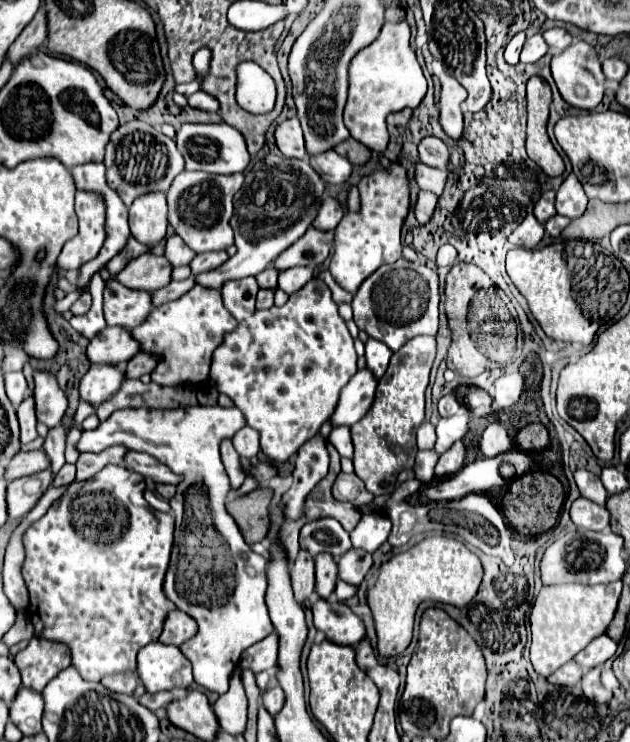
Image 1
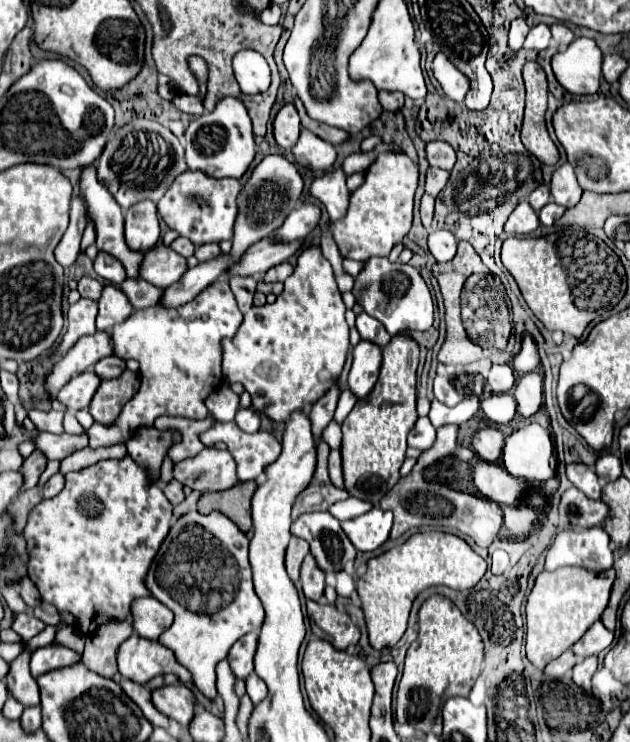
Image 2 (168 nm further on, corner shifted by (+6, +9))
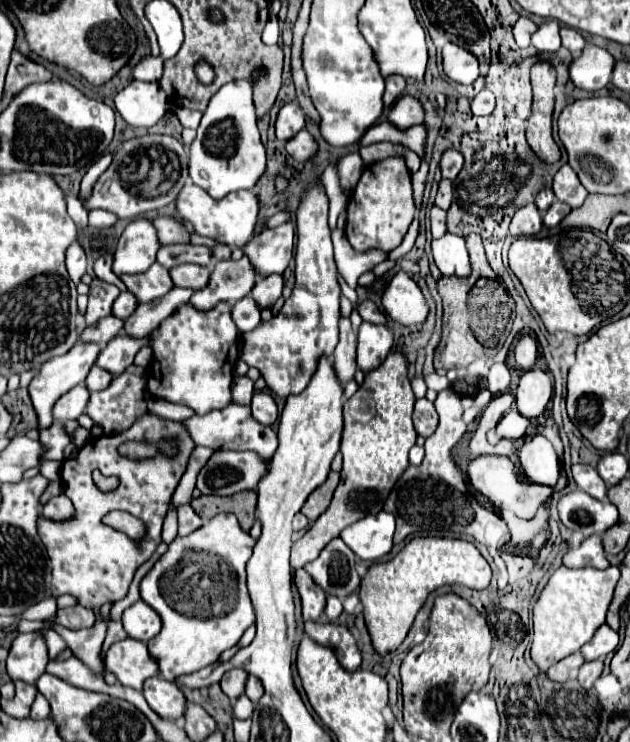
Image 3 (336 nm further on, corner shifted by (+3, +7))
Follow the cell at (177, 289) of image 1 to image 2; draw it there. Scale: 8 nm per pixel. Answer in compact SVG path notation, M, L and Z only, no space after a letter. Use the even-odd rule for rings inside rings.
M125 279L119 289L127 295L129 303L133 305L133 309L147 309L153 303L157 303L161 299L161 289L153 287L151 283L143 281L143 279Z

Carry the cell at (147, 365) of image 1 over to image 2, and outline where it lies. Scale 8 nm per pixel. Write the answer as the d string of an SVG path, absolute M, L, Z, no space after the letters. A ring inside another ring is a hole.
M111 355L111 357L105 357L101 359L99 363L93 365L93 371L99 375L99 379L113 379L113 377L119 377L121 371L125 369L125 361Z

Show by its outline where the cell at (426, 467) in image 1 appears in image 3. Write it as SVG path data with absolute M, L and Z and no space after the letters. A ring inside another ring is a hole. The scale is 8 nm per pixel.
M418 399L416 401L416 407L414 407L414 427L416 427L416 433L424 439L428 439L434 429L438 427L438 415L436 415L436 409L434 405L428 401L428 399Z

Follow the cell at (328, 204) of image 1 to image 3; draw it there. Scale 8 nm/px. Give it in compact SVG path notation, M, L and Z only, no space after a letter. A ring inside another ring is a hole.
M286 221L254 237L244 247L244 253L250 257L250 261L254 261L254 267L258 269L260 277L284 273L284 269L290 263L290 253L294 251L294 237L296 237L294 223Z

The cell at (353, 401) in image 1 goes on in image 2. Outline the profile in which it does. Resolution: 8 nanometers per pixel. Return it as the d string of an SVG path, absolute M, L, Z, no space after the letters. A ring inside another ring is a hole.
M359 341L353 351L353 365L349 371L349 387L361 399L365 397L379 375L381 367L381 347L371 341Z

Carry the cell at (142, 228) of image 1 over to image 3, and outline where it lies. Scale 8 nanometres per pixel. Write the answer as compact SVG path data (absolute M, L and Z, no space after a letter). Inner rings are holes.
M136 219L124 229L114 251L114 273L142 273L154 261L160 249L156 227L150 219Z

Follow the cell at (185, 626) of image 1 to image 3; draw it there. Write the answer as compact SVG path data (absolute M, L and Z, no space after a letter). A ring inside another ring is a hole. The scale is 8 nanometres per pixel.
M140 599L140 601L136 601L132 607L128 607L124 611L122 625L124 625L128 637L148 643L150 639L154 639L160 633L162 619L158 617L158 613L150 605L146 605Z

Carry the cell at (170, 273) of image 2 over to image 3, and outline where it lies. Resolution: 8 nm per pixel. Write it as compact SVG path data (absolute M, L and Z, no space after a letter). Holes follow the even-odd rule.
M186 263L186 265L174 265L170 269L170 277L176 287L190 287L190 289L198 291L198 289L206 287L210 271L206 267Z

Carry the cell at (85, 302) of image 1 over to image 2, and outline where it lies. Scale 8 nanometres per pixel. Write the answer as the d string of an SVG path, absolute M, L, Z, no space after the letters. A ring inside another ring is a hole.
M83 277L83 279L79 281L79 293L81 293L81 297L85 297L85 299L99 301L101 291L103 291L103 283L101 283L101 281L97 281L97 279Z

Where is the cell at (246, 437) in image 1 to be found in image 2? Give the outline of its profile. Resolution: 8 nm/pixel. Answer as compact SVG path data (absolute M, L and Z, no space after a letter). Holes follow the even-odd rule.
M243 409L235 415L235 423L245 431L245 433L255 433L261 425L261 417L259 413L255 413L255 409Z

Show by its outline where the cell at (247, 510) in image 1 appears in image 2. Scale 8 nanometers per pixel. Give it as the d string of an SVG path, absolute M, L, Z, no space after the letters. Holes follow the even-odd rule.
M243 481L237 483L235 487L227 491L217 491L217 493L203 493L199 497L197 509L199 513L211 513L211 511L221 511L227 515L235 525L239 525L241 531L249 531L251 527L251 497L257 489L255 481Z

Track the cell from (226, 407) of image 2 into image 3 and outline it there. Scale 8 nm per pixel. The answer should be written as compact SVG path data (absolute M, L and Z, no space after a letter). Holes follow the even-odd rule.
M234 377L234 383L232 383L232 403L250 405L252 393L254 393L254 383L248 377Z

